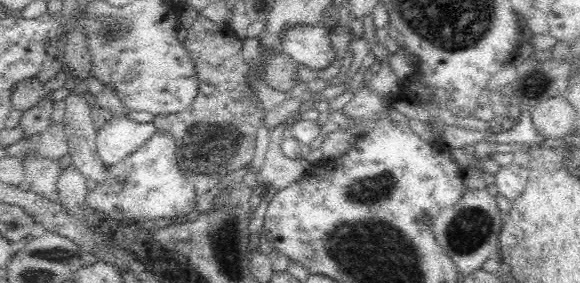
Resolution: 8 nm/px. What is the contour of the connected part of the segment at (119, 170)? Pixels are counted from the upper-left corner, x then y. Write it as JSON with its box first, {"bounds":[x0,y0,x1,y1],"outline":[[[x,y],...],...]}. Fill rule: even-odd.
{"bounds":[86,131,196,222],"outline":[[[156,131],[142,147],[128,155],[119,164],[107,167],[107,178],[89,191],[86,209],[104,212],[116,220],[134,222],[156,221],[188,215],[196,209],[196,190],[181,174],[177,164],[174,138]]]}

